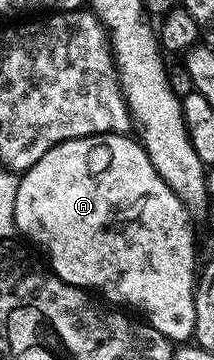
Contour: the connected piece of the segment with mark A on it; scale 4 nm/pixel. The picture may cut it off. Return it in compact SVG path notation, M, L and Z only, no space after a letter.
M99 145L99 161L87 161L87 165L99 165L99 169L67 169L67 165L59 165L59 169L55 169L55 161L51 161L51 157L43 157L38 165L23 170L17 187L16 230L20 234L24 233L33 244L40 245L47 252L47 257L51 260L49 262L51 272L56 273L65 283L76 285L79 289L94 291L104 302L112 306L126 307L128 310L136 309L131 311L146 315L152 327L161 331L161 335L165 335L172 343L190 342L195 335L195 286L197 284L195 229L191 226L193 215L187 210L184 201L171 190L169 183L165 183L165 179L157 175L153 163L147 165L150 159L146 151L139 153L139 169L123 169L123 149L115 149L115 153L111 153L111 169L107 169L107 153L103 153L103 149L107 149L107 145Z

